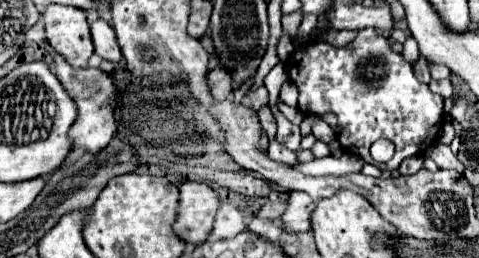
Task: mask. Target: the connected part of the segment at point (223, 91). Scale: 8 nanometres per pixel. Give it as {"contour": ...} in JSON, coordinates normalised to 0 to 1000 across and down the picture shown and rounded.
{"contour":[[[451,256],[447,271],[438,271],[430,310],[434,310],[447,395],[463,395],[463,388],[472,388],[480,372],[484,310],[480,310],[480,287],[463,256]]]}

